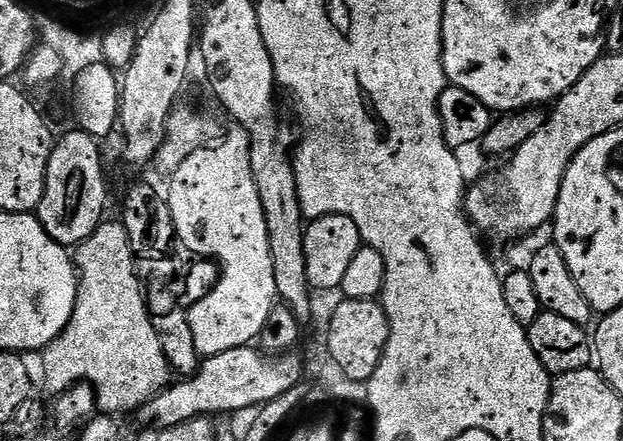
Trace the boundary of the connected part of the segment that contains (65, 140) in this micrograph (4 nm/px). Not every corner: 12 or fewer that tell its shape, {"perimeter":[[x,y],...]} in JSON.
{"perimeter":[[54,142],[36,216],[77,247],[103,224],[99,142]]}

